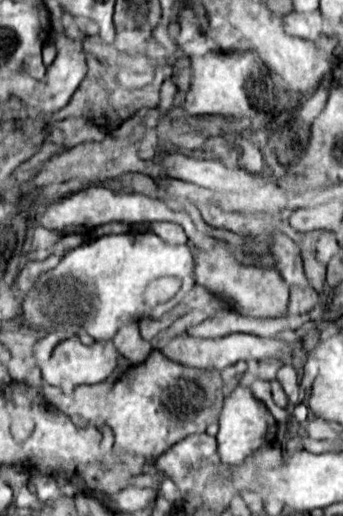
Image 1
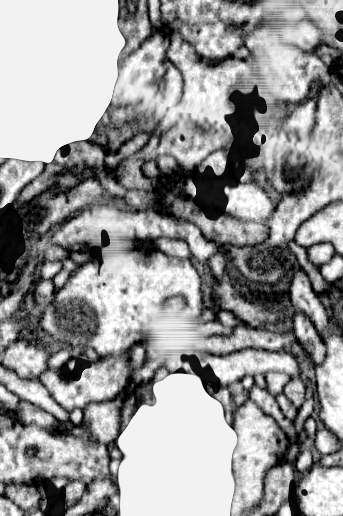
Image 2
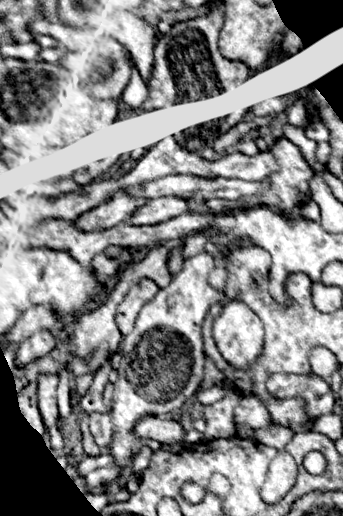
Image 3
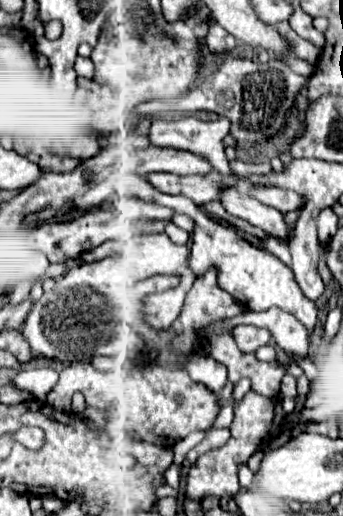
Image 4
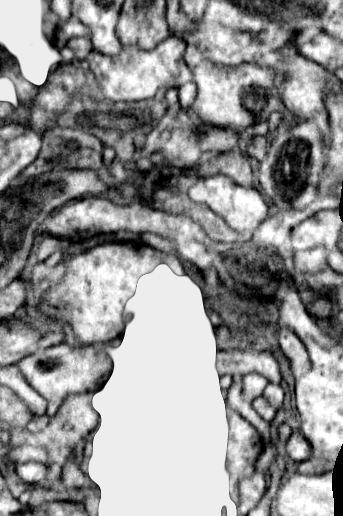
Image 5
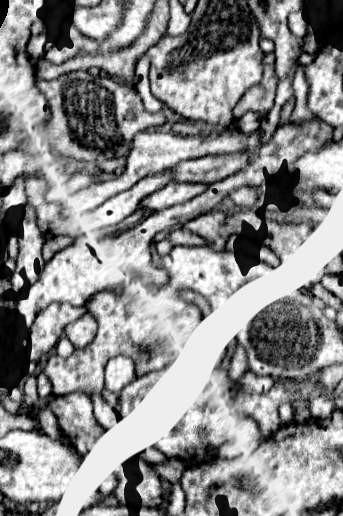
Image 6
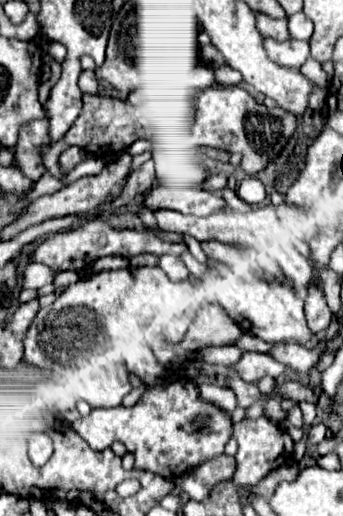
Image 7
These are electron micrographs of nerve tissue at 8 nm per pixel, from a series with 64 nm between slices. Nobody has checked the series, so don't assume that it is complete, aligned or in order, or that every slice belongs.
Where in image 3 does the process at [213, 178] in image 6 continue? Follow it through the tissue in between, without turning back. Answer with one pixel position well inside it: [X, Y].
[115, 212]

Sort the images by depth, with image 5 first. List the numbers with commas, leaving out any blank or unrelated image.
5, 2, 1, 7, 4, 6, 3

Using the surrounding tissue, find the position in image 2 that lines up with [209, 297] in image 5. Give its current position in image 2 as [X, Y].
[224, 298]

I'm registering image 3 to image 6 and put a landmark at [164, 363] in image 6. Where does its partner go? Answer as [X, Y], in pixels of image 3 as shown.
[275, 373]

